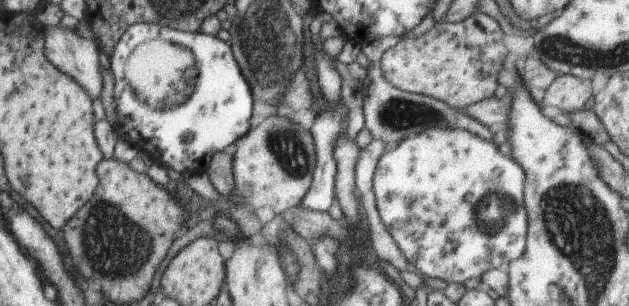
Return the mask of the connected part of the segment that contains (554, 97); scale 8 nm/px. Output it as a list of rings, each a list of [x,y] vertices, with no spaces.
[[[569,74],[557,76],[557,79],[545,90],[544,105],[557,107],[571,113],[584,109],[585,103],[593,96],[591,79],[581,79]]]

